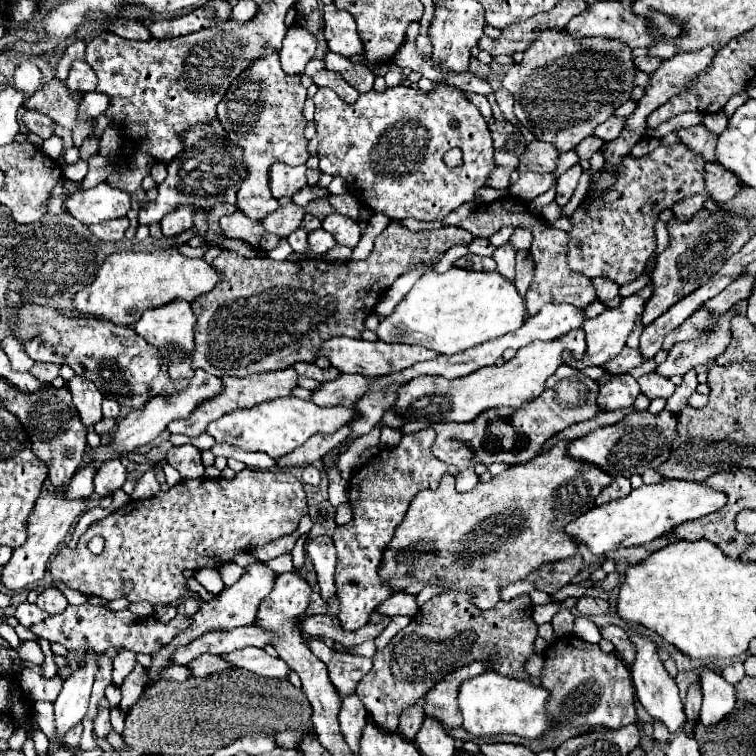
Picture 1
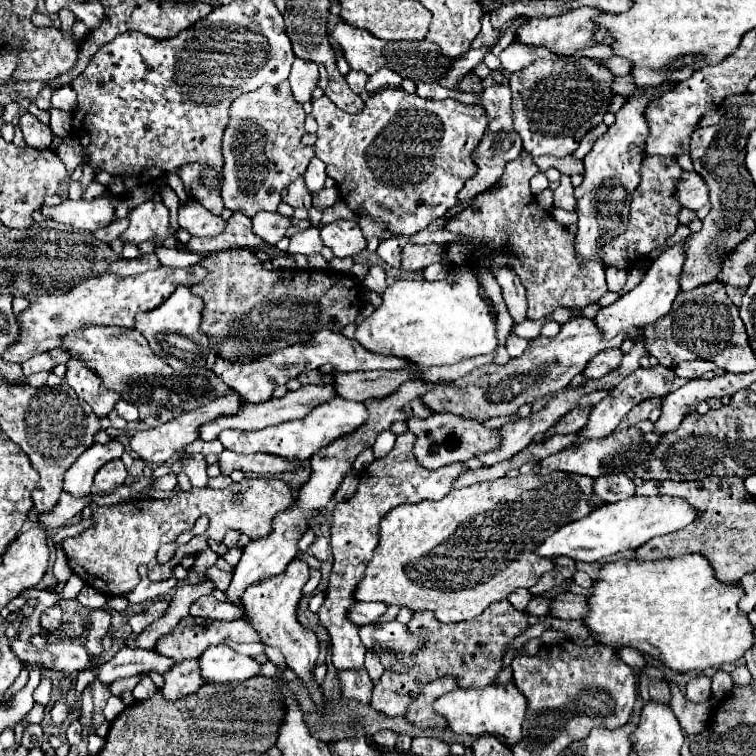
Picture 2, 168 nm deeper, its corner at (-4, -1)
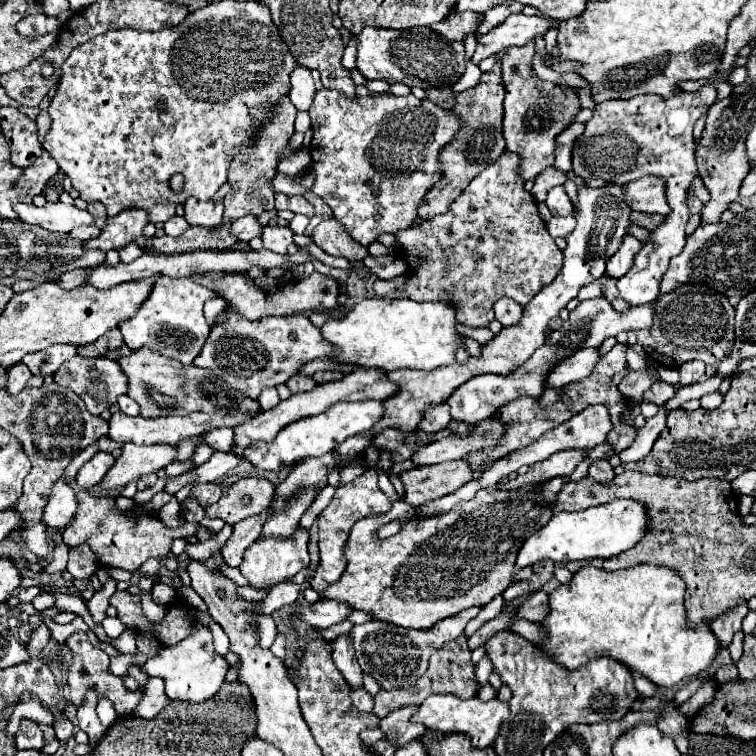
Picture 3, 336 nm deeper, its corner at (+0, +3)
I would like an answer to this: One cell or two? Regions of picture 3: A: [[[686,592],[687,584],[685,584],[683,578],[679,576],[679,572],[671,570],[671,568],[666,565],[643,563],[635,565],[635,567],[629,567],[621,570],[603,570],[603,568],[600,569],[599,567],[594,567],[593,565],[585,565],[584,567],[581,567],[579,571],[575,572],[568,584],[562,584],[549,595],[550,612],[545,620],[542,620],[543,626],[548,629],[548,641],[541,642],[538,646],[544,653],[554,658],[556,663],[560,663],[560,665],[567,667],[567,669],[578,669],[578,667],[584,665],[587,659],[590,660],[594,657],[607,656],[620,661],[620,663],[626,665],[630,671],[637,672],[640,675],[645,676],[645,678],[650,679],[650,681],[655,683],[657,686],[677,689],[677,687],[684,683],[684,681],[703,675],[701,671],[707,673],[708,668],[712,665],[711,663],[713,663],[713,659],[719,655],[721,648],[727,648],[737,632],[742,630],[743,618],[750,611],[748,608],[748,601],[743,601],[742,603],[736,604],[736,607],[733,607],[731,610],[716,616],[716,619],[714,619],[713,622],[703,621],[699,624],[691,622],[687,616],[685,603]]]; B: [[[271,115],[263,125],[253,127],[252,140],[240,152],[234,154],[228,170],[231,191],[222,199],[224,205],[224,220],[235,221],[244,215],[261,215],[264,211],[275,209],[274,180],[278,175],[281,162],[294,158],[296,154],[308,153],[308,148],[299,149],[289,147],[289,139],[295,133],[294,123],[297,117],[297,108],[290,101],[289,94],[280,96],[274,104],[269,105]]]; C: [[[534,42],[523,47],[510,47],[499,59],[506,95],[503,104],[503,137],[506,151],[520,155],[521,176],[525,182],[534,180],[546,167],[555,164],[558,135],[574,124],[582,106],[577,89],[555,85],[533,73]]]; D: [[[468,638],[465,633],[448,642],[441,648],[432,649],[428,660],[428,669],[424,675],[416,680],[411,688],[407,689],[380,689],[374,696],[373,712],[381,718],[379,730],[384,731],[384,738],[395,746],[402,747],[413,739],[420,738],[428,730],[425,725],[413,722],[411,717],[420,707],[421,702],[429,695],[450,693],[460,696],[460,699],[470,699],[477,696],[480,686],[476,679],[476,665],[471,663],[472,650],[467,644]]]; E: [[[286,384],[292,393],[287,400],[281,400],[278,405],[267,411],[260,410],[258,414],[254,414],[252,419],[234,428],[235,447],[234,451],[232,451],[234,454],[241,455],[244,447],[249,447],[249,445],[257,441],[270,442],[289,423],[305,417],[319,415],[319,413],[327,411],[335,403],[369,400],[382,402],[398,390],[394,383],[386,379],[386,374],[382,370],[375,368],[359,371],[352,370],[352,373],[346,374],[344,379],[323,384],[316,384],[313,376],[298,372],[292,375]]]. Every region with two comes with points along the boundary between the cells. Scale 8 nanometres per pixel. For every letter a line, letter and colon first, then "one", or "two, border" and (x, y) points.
A: two, border (712, 622), (712, 631), (722, 647)
B: one
C: one
D: two, border (419, 704), (412, 703), (395, 707), (381, 718)
E: two, border (317, 386), (310, 390), (292, 394)

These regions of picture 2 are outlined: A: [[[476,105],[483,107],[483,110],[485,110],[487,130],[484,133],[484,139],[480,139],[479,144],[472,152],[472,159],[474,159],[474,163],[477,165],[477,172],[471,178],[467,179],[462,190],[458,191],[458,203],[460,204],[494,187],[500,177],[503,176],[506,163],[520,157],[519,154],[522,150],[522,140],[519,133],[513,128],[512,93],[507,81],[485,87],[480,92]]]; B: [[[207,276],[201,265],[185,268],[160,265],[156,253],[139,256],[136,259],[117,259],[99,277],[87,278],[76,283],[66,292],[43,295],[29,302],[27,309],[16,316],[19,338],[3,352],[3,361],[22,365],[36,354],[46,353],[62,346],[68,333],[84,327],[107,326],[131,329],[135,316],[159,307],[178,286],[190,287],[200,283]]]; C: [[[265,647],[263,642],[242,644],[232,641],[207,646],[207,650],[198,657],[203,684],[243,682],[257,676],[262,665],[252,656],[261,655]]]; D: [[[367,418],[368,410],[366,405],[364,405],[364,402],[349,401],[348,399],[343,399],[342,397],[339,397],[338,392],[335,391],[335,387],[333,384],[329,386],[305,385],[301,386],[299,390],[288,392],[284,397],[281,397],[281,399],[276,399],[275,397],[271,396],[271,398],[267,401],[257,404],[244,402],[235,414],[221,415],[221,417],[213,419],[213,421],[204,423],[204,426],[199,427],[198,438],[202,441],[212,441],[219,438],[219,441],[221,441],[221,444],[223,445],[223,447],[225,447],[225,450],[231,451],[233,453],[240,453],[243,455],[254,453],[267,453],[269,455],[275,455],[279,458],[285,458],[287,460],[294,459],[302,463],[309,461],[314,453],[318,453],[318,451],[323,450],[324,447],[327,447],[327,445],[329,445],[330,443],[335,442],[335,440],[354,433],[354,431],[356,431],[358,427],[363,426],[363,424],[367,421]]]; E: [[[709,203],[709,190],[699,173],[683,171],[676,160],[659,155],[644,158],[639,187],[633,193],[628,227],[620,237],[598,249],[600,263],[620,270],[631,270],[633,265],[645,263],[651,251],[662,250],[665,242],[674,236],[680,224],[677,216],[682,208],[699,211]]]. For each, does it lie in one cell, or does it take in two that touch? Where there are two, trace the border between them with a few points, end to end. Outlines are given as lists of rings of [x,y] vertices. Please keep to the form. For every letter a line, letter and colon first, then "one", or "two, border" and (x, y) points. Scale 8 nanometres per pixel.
A: one
B: two, border (160, 265), (154, 269), (127, 276), (112, 273), (104, 274)
C: two, border (226, 644), (237, 652), (251, 656)
D: two, border (337, 396), (318, 404), (303, 418), (284, 420), (250, 431), (229, 428), (219, 437)
E: two, border (683, 171), (674, 185), (673, 191), (674, 198), (682, 207)

